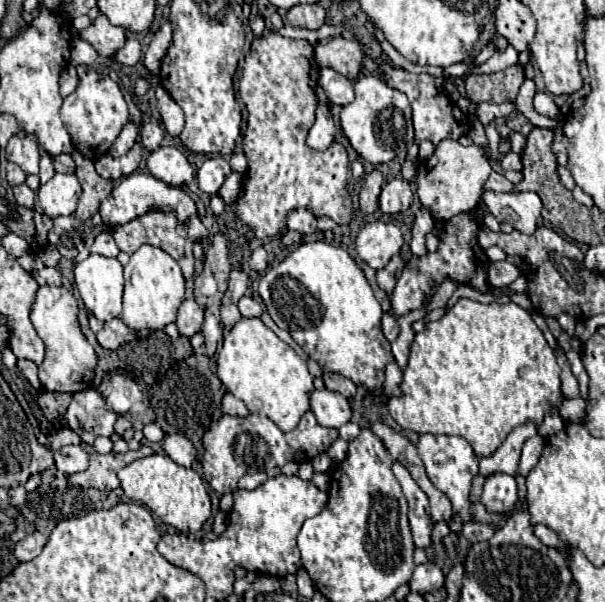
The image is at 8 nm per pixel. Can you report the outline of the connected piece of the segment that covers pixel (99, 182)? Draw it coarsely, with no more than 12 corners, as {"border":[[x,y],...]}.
{"border":[[79,151],[75,175],[83,187],[75,217],[97,213],[113,191],[111,179],[97,175],[93,161]]}

